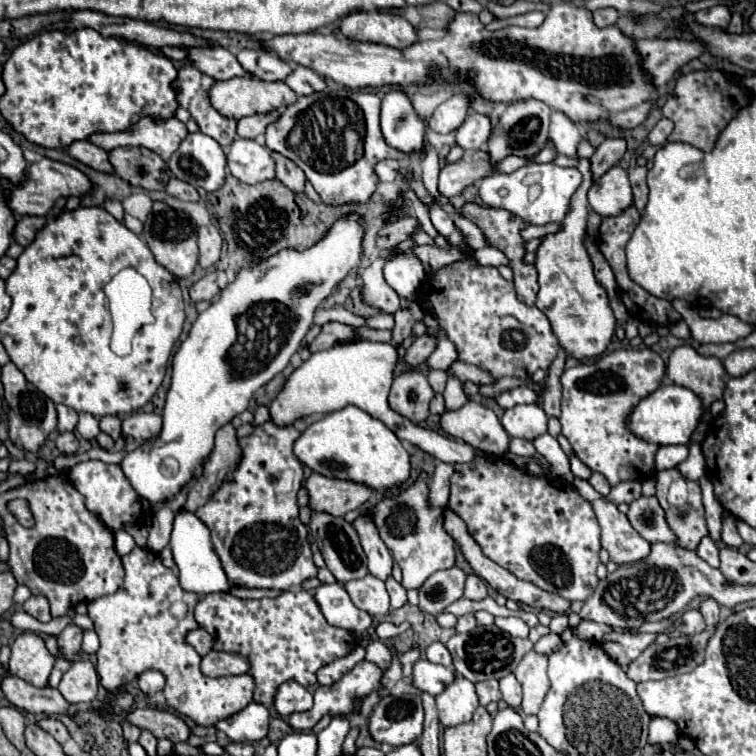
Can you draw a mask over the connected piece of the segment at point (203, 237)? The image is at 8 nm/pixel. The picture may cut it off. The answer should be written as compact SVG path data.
M216 224L204 226L198 230L198 246L200 246L200 256L198 264L202 268L210 268L218 262L220 250L222 250L222 236Z

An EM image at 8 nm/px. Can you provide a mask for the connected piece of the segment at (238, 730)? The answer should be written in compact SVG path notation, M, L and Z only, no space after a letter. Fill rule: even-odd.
M250 702L244 710L232 714L226 720L216 724L216 730L222 730L234 742L260 742L268 734L268 710L264 704Z

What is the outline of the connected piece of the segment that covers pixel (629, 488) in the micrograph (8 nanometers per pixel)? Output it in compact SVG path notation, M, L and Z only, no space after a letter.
M626 480L626 482L620 482L616 486L612 486L610 494L604 496L604 500L610 500L614 504L620 504L624 500L632 502L640 496L640 482L638 480Z

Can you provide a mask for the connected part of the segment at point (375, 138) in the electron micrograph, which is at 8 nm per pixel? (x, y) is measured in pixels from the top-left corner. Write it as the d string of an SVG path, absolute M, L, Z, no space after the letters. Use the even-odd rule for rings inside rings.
M338 88L332 92L316 92L310 96L298 98L296 104L284 108L280 112L280 118L266 128L266 148L272 152L278 152L292 160L296 166L304 170L324 204L364 204L370 200L370 196L376 190L378 176L374 172L374 166L384 158L396 158L396 160L408 160L412 156L406 152L400 152L396 148L390 148L384 142L384 136L380 132L380 96L366 90L348 90Z

